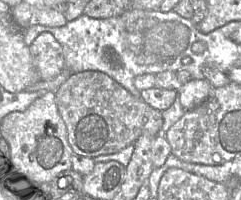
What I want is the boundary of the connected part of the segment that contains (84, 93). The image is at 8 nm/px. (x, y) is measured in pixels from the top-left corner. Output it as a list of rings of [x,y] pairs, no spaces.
[[[87,70],[72,73],[56,89],[55,101],[65,122],[68,140],[74,153],[95,158],[98,155],[118,153],[142,136],[157,136],[163,126],[162,111],[157,110],[141,97],[133,96],[127,89],[101,71]]]

